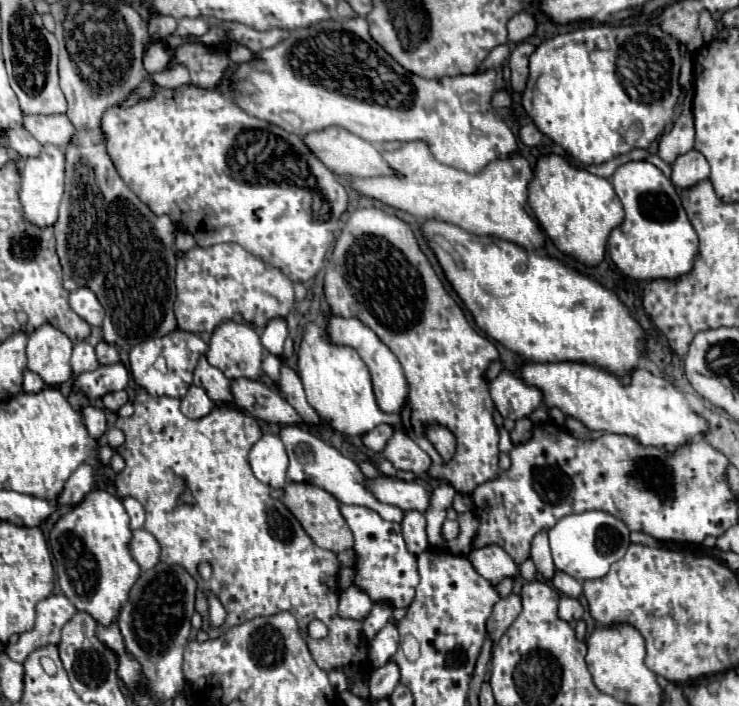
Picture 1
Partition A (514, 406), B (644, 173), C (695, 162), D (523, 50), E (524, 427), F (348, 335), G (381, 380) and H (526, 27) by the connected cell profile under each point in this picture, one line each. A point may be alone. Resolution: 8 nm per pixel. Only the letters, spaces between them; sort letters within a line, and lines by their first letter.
A
B
C
D
E
F G
H

